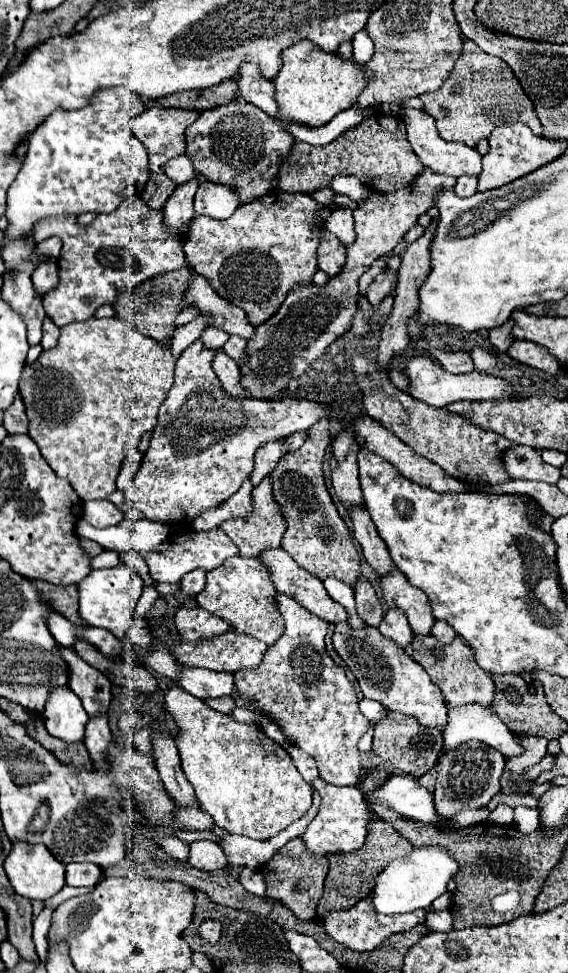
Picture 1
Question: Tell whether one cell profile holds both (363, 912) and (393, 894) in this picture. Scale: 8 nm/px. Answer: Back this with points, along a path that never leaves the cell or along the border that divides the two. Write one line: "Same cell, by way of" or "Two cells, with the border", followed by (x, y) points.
Two cells, with the border (370, 897), (373, 908), (379, 914), (392, 916), (420, 909), (427, 911)

